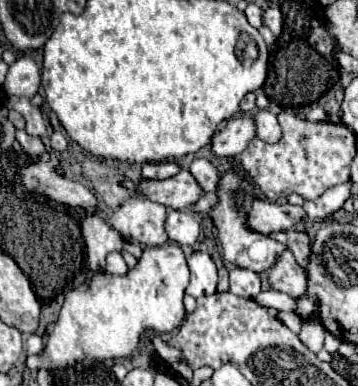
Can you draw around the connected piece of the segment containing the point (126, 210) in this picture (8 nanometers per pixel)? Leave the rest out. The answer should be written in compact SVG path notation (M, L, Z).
M132 197L110 215L110 225L124 237L154 247L168 241L168 235L164 231L164 219L164 205L146 201L144 197Z

